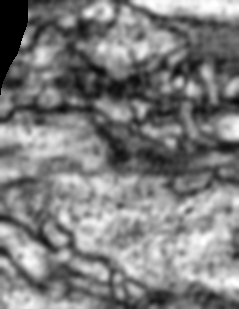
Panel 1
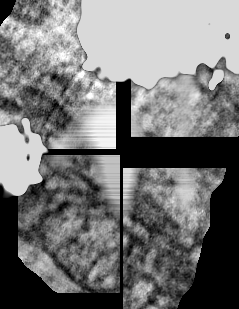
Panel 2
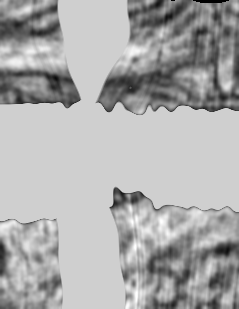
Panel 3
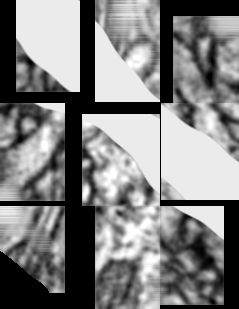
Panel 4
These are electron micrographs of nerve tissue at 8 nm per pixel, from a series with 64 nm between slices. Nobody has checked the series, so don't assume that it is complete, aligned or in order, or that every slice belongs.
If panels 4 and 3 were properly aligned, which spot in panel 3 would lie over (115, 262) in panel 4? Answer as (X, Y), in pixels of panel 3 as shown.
(3, 243)

